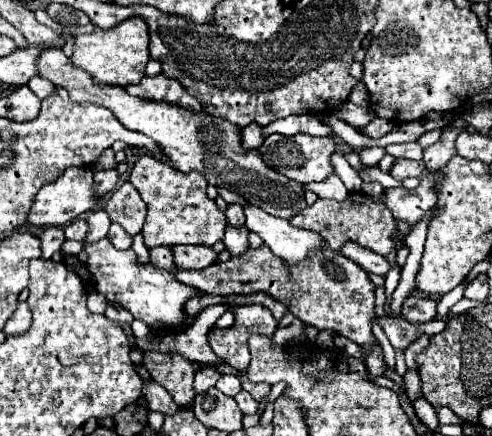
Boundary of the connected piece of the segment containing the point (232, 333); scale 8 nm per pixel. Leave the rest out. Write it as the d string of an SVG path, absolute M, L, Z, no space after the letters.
M262 305L230 307L234 311L235 322L228 329L216 329L208 335L212 351L232 365L236 371L244 371L250 363L250 351L246 341L252 333L274 333L278 321Z

